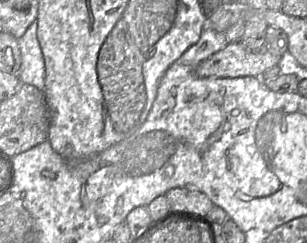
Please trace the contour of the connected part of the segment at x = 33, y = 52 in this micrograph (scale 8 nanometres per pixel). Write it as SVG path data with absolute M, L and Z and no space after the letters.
M37 20L33 21L26 32L17 39L21 52L21 67L17 74L22 83L45 89L45 63L37 39Z

